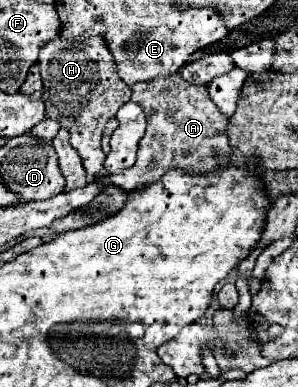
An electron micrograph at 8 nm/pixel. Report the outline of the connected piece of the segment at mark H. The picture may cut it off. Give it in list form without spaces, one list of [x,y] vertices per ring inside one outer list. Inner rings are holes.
[[[104,35],[90,39],[56,37],[40,49],[38,67],[44,81],[42,101],[46,105],[46,117],[58,121],[70,133],[70,145],[80,153],[90,179],[98,173],[106,173],[104,151],[100,147],[102,131],[106,121],[114,117],[116,107],[130,101],[132,89],[118,77],[118,65]]]

